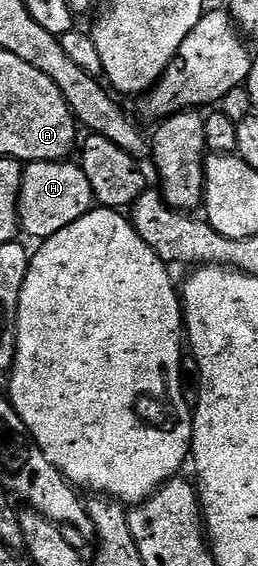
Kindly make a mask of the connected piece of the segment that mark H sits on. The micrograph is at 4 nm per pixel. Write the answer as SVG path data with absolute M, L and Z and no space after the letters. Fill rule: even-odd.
M34 160L24 165L21 174L21 193L17 203L17 218L20 231L24 235L26 232L27 235L34 236L37 242L44 242L50 236L59 234L59 230L71 226L94 207L95 201L87 175L85 175L80 163L69 163L65 160Z

